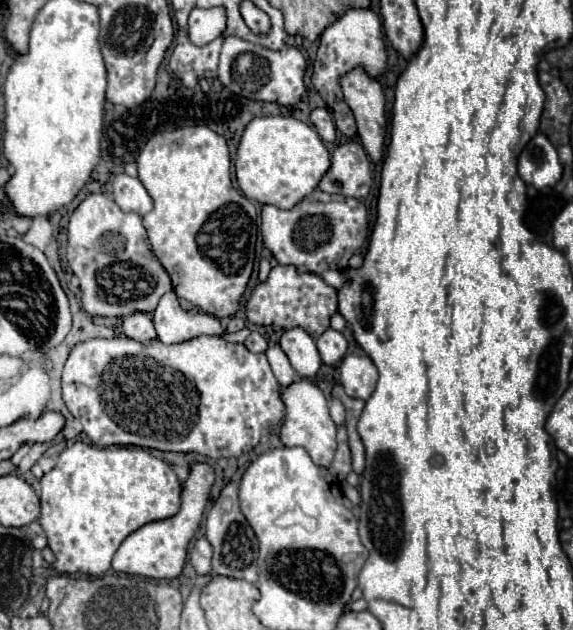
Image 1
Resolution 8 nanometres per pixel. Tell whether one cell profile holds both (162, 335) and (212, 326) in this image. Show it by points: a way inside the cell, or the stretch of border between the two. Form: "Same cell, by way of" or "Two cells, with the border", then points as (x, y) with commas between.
Same cell, by way of (173, 326)

